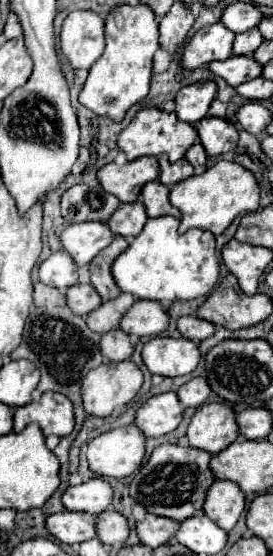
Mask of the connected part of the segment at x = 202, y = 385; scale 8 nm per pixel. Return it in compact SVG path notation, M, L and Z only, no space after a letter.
M193 377L191 381L183 383L177 391L179 403L183 403L183 407L201 407L209 395L211 387L205 377Z

